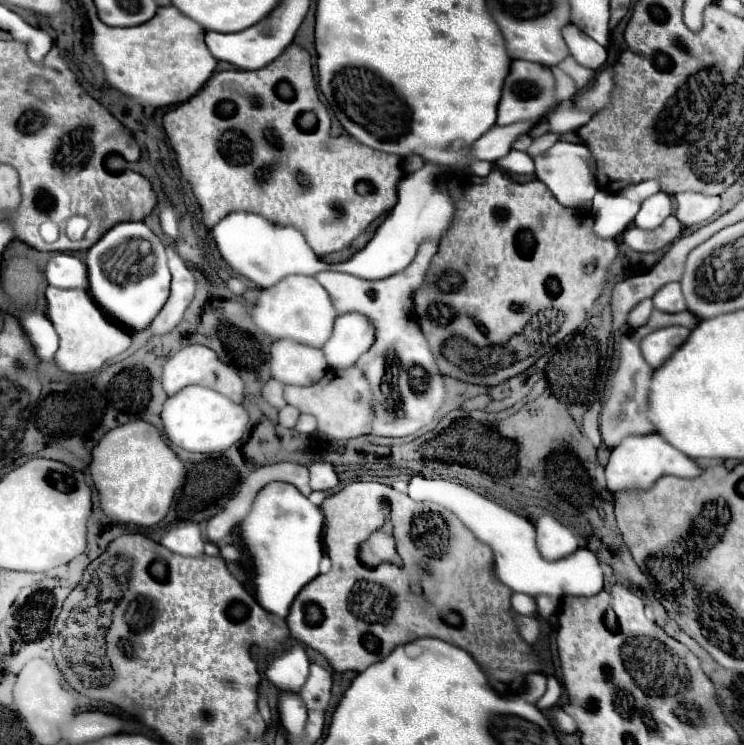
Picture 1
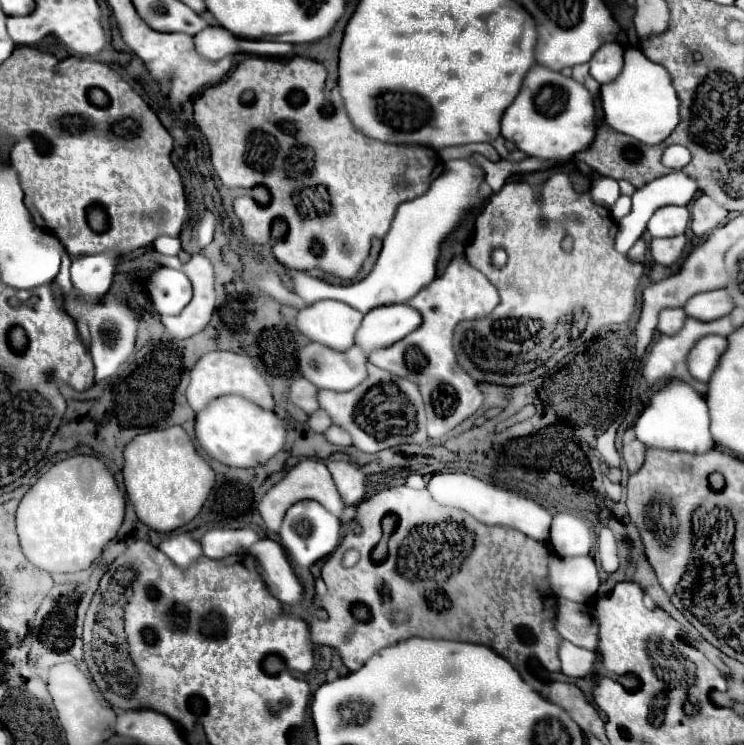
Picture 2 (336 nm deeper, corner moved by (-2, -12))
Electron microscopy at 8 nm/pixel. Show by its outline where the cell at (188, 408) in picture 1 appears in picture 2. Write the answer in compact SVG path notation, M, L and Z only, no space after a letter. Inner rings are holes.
M223 396L213 400L205 410L197 412L195 434L201 448L215 460L237 466L255 468L273 458L285 444L287 428L285 422L271 410L255 406L255 402L239 396Z

